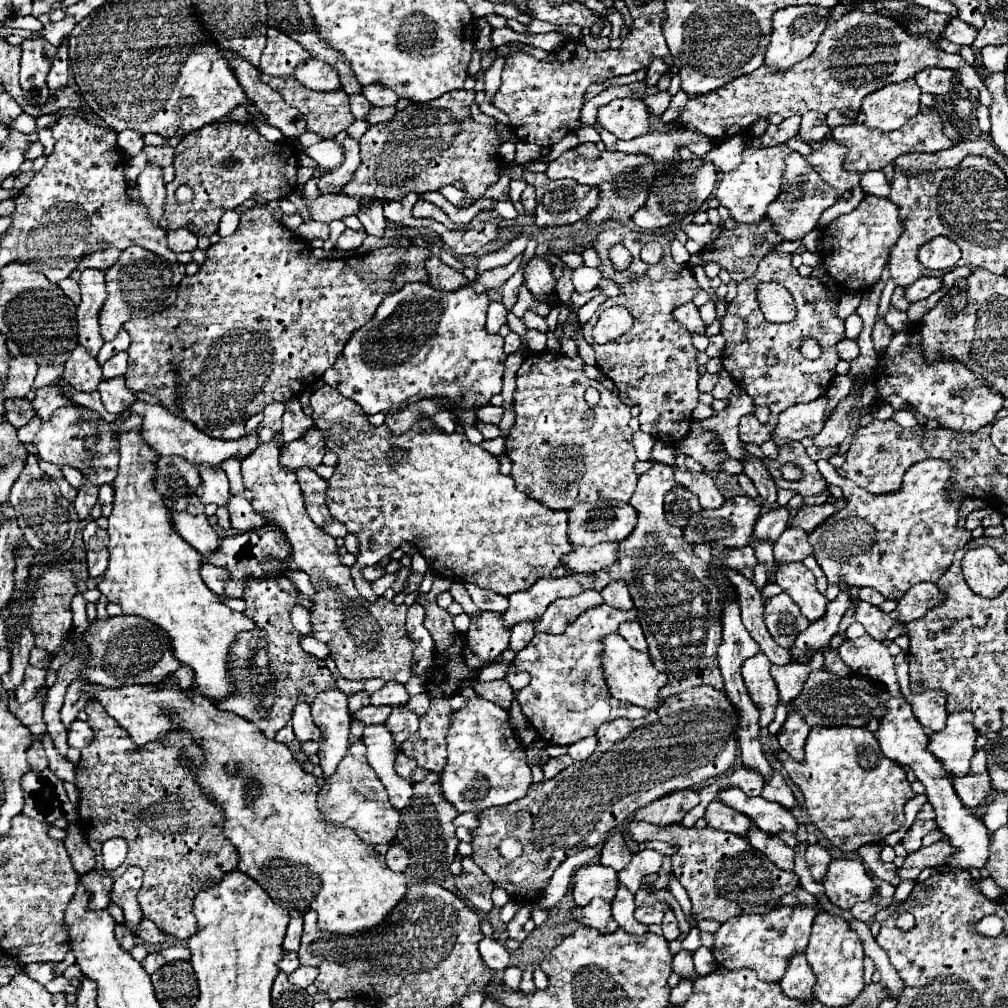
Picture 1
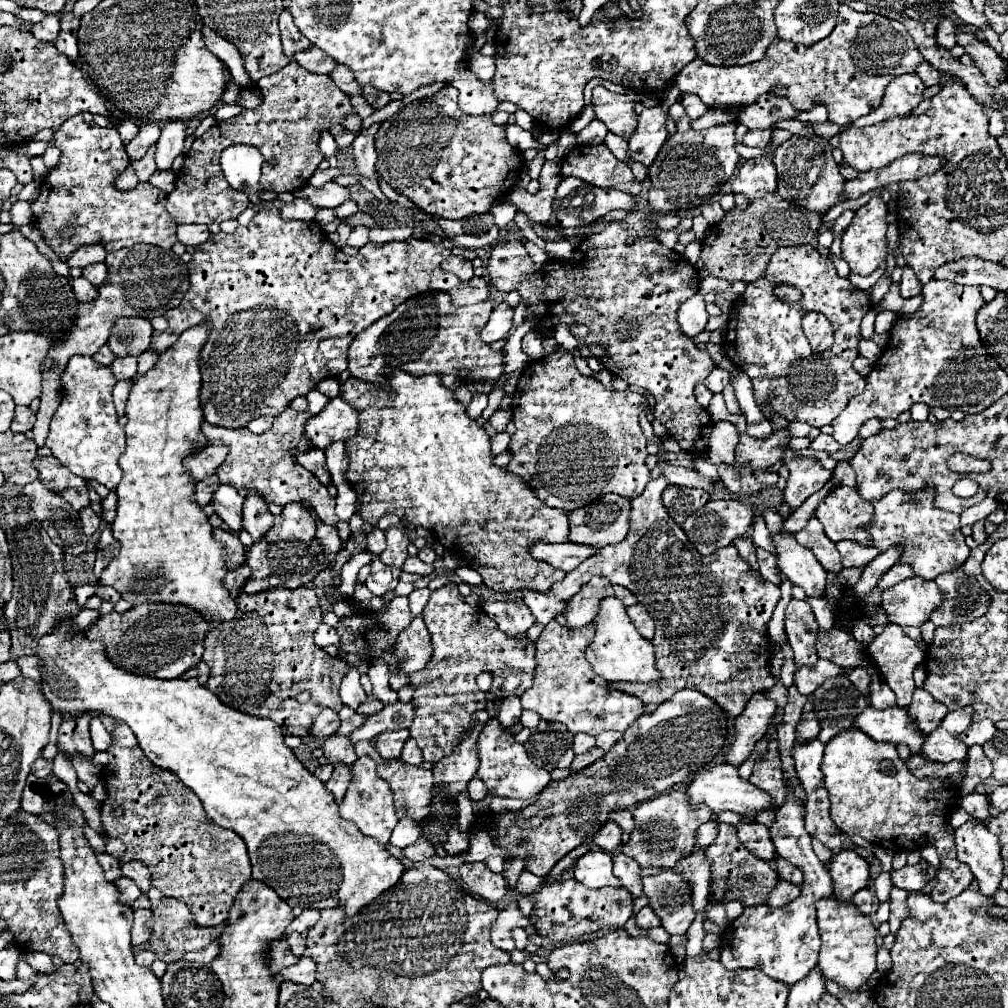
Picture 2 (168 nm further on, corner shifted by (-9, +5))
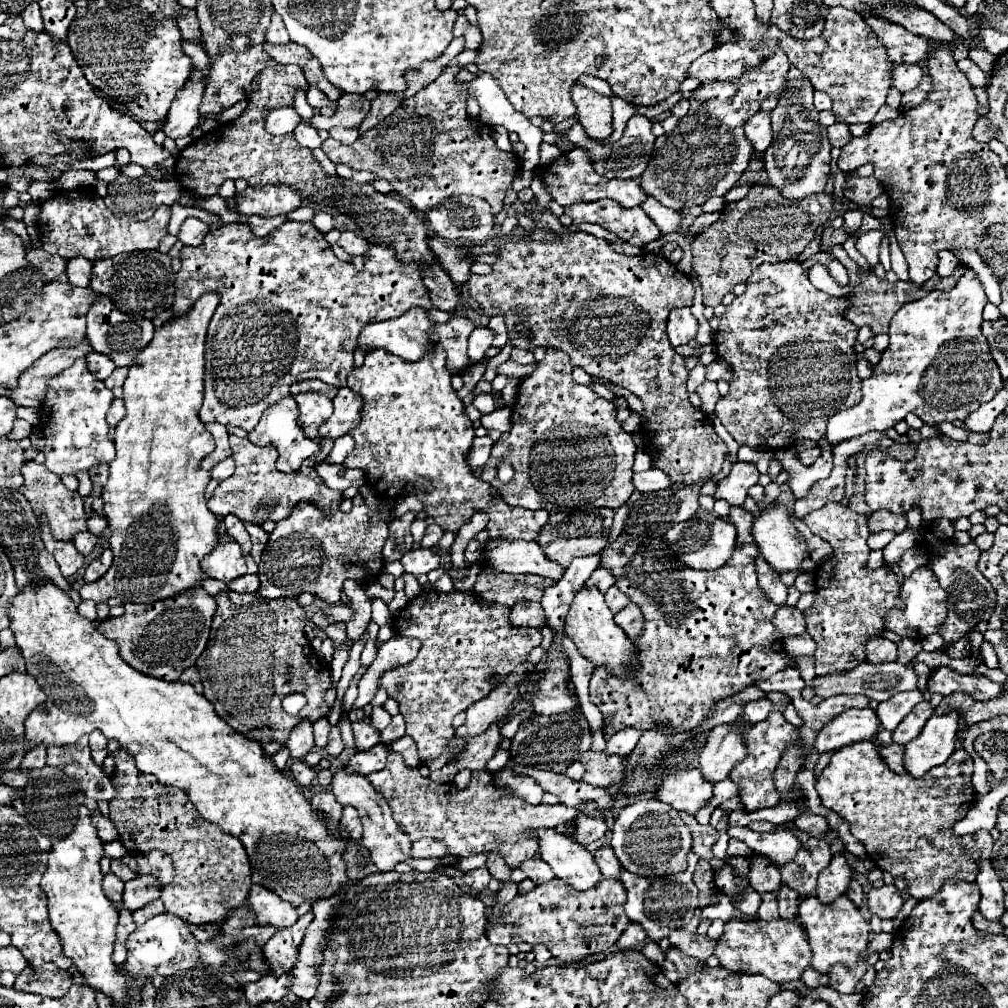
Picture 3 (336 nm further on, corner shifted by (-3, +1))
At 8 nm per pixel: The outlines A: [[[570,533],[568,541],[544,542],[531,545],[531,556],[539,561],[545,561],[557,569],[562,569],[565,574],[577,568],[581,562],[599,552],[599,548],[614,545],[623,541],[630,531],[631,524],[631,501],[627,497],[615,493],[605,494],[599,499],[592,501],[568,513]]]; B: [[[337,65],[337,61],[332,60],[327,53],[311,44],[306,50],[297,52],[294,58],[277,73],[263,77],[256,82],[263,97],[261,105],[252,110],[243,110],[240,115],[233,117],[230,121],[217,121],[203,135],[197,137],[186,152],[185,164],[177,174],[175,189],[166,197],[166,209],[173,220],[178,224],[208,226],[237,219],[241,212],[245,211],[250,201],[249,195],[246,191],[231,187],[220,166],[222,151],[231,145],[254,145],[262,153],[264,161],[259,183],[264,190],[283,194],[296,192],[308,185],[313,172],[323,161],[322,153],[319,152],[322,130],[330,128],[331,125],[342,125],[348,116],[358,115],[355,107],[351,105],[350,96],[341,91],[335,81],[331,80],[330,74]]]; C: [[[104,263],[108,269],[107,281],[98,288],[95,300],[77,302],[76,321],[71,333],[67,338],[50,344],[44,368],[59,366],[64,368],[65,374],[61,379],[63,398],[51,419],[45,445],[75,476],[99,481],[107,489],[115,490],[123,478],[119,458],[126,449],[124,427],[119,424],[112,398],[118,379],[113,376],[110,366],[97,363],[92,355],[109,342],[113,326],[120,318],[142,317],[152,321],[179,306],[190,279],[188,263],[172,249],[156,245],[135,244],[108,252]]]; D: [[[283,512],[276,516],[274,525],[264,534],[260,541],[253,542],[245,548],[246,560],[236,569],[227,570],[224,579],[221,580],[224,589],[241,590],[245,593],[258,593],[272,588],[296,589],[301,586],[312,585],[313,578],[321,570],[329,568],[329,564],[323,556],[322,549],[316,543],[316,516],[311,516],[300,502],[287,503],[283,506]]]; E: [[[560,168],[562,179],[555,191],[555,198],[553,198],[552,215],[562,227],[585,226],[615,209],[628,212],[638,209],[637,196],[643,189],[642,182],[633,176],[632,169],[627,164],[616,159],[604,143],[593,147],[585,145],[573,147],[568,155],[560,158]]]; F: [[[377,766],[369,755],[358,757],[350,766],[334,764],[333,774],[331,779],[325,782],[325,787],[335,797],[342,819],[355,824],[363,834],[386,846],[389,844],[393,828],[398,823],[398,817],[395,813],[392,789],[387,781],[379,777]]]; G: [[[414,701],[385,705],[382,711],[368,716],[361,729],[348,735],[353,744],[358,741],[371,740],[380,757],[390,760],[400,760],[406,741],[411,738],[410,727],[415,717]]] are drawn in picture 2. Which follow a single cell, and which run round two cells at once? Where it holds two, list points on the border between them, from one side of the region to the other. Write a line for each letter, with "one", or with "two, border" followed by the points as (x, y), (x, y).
A: two, border (568, 541), (592, 544), (598, 548)
B: two, border (293, 58), (309, 72), (327, 74), (329, 76)
C: two, border (91, 356), (74, 355), (67, 362), (65, 368)
D: two, border (243, 564), (250, 570), (250, 573), (247, 580), (241, 586), (241, 590)
E: two, border (562, 177), (577, 177), (600, 187), (622, 190), (636, 198)
F: two, border (350, 766), (349, 780), (344, 794), (338, 803)
G: two, border (409, 728), (403, 727), (383, 731), (371, 740)

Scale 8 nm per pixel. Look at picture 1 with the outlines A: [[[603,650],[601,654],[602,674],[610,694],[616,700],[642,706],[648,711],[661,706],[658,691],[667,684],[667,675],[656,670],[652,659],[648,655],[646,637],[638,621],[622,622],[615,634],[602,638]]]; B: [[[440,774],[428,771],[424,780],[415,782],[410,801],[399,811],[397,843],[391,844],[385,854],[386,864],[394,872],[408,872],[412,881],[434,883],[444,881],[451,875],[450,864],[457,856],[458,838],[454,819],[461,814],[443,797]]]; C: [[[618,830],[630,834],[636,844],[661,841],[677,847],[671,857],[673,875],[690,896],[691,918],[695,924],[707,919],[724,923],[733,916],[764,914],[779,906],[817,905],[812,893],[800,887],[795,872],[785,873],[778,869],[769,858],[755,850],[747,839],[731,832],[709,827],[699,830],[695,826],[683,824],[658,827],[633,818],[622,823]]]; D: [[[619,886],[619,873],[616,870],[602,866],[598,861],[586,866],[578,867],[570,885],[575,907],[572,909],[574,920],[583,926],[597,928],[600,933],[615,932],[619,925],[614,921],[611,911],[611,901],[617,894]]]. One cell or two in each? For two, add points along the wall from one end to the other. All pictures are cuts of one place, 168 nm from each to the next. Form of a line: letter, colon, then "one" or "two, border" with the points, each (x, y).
A: two, border (617, 633), (635, 649), (646, 653)
B: two, border (397, 843), (407, 852), (409, 858), (407, 870)
C: two, border (800, 887), (784, 893), (777, 900), (779, 905)
D: two, border (610, 901), (597, 896), (584, 905), (575, 905)

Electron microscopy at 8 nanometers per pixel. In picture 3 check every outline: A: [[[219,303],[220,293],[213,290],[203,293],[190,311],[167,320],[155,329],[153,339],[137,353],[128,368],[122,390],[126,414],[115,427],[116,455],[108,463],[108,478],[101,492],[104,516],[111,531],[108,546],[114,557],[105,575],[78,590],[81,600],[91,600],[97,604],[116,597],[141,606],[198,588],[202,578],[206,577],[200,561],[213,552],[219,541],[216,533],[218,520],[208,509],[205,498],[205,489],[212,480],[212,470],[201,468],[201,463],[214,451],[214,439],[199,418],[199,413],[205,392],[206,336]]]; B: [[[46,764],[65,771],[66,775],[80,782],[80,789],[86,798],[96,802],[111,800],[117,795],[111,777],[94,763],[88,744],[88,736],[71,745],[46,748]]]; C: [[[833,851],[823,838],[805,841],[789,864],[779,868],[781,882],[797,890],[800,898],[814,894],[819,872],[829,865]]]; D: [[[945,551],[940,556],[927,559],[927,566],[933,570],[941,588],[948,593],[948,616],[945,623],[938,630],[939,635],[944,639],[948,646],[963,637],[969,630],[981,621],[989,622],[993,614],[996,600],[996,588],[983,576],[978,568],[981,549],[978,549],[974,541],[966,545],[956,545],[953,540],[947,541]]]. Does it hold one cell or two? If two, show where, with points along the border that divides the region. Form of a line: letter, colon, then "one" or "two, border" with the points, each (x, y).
A: one
B: one
C: one
D: one

